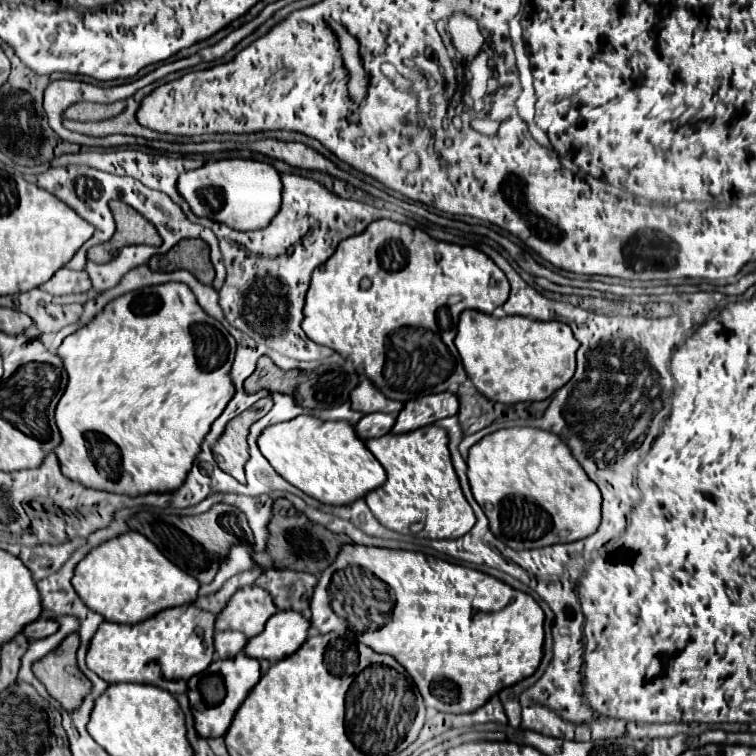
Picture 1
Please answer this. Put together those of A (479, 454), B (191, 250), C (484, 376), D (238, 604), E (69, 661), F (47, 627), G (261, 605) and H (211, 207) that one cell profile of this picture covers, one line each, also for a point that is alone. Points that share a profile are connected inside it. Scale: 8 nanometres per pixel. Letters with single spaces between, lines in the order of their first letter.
A
B
C
D G
E
F
H

